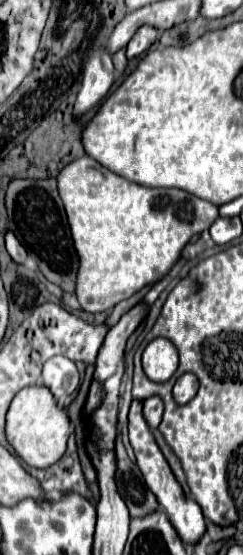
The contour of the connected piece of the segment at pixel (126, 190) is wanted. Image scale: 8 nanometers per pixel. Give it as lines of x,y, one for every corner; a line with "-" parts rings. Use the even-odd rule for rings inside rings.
83,156
67,164
59,176
59,194
65,204
75,248
81,260
77,274
77,298
87,312
111,312
115,304
131,298
149,284
161,282
179,262
187,242
211,226
219,208
179,188
147,188
105,170
99,162

